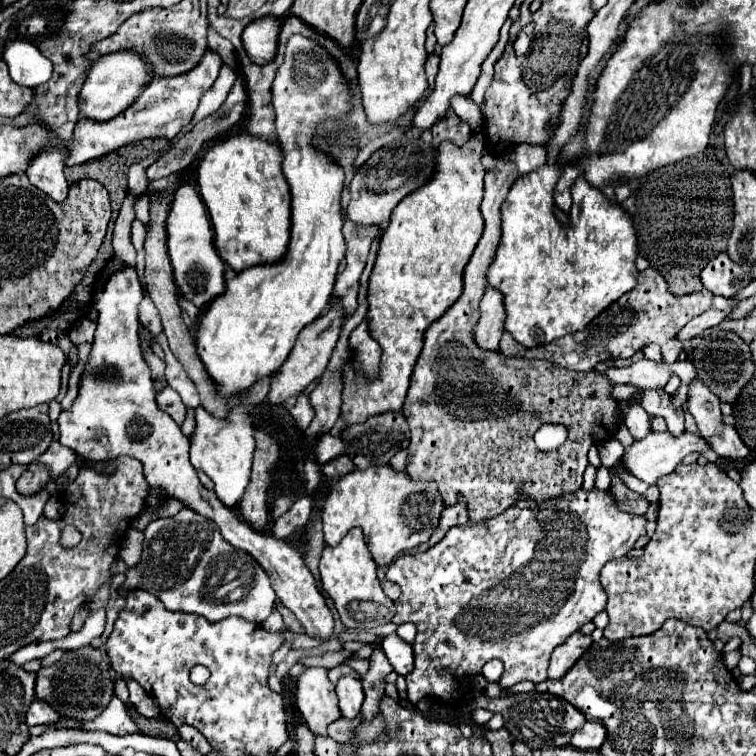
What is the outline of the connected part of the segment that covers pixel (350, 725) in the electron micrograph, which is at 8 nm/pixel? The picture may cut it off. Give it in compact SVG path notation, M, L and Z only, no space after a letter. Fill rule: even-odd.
M362 712L356 714L356 718L352 718L352 720L340 718L338 722L330 724L328 734L330 734L336 742L340 742L340 744L348 744L348 742L354 738L354 732L356 732L356 728L358 728L360 724L362 724Z

